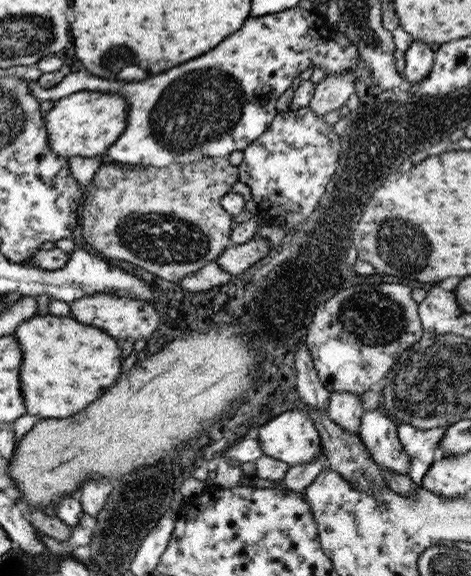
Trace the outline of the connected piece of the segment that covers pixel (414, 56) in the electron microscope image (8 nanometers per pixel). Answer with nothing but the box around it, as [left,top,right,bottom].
[404,39,435,85]

